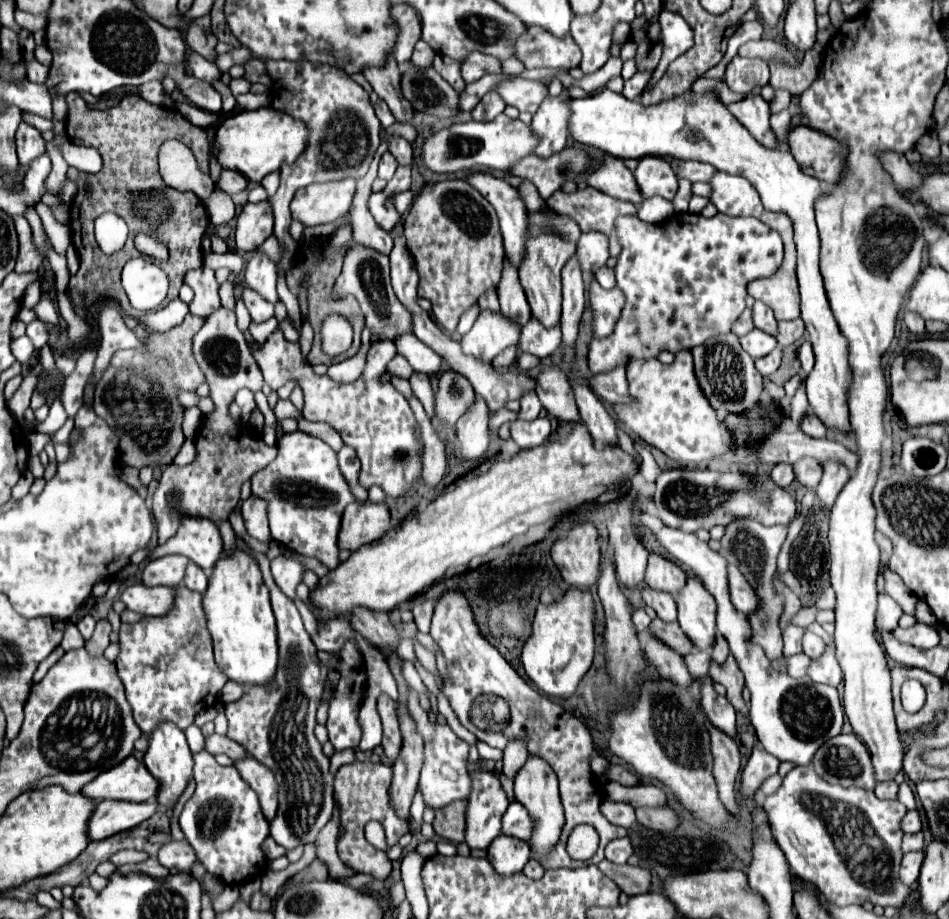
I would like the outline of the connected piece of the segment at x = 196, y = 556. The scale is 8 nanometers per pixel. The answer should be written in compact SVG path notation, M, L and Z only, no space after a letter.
M182 520L180 532L168 544L154 550L154 558L164 554L184 554L210 576L222 558L222 538L218 528L208 524L208 520Z

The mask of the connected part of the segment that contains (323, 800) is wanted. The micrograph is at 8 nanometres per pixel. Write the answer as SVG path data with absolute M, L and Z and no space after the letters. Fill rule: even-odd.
M246 548L248 554L258 562L264 584L270 590L272 610L278 626L278 648L280 662L274 680L272 692L266 688L246 688L244 696L236 702L226 704L228 732L226 736L240 746L250 756L256 756L262 764L272 768L280 786L280 804L276 818L270 824L270 836L276 844L292 850L296 846L304 846L316 840L318 832L332 818L334 800L332 798L332 776L328 772L330 760L322 754L322 746L314 736L316 726L316 710L320 706L320 692L324 684L324 664L316 656L316 646L306 632L302 618L292 600L288 600L276 586L270 574L270 562L264 554L256 554ZM272 718L274 718L274 740L272 740ZM306 730L306 732L304 732Z

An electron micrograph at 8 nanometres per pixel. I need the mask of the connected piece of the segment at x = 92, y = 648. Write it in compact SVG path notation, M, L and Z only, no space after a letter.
M106 618L98 620L96 624L96 630L92 634L92 638L86 642L86 650L92 654L92 656L102 656L102 652L106 650L106 646L110 644L110 632L112 632L112 626Z

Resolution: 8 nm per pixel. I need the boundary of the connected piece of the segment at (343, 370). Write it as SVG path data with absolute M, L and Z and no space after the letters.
M364 328L362 332L362 348L358 350L356 356L344 360L344 362L338 362L338 364L332 364L328 368L328 376L338 380L338 382L352 382L360 376L360 372L364 370L364 362L366 362L366 352L368 352L368 340L370 340L370 330Z

